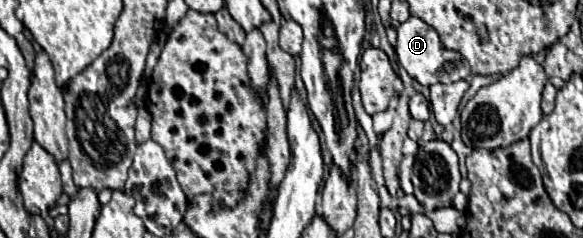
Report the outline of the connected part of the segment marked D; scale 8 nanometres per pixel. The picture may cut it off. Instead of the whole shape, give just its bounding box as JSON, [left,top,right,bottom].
[395,17,471,87]

